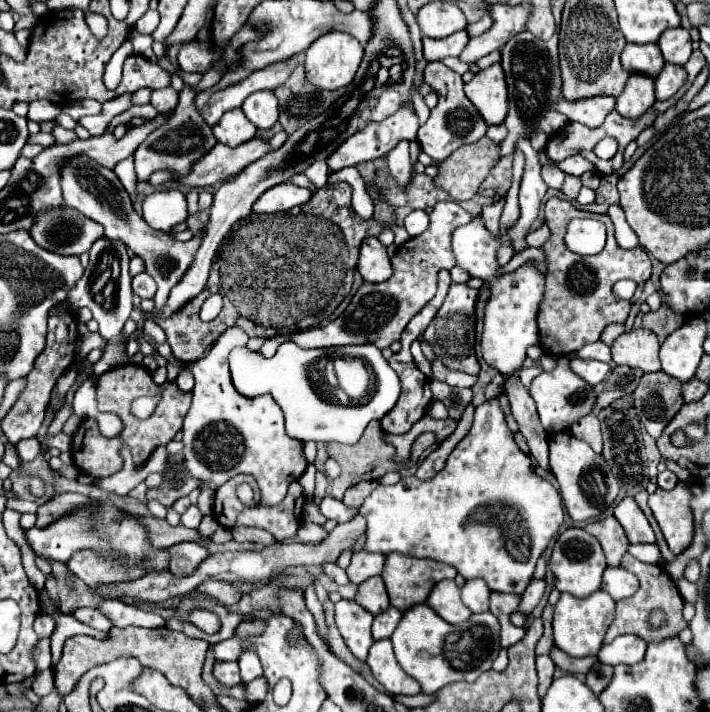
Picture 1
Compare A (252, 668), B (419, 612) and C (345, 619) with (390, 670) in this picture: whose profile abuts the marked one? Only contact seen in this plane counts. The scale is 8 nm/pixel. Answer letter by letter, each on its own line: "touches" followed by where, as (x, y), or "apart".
A: apart
B: touches (402, 667)
C: touches (368, 650)

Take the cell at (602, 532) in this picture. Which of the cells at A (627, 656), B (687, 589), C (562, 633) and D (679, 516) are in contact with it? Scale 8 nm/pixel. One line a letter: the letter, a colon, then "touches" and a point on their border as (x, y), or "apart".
A: apart
B: apart
C: apart
D: apart

